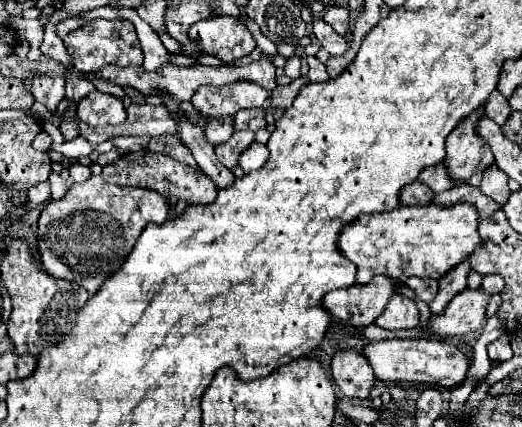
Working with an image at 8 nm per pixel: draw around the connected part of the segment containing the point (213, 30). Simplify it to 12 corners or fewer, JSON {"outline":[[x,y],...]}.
{"outline":[[215,16],[191,26],[189,38],[223,62],[257,46],[239,18]]}

